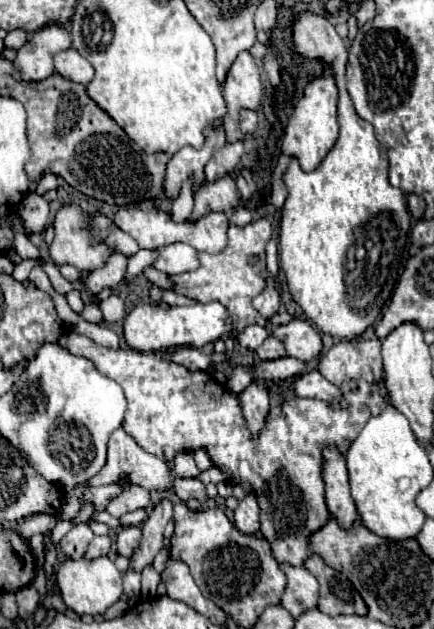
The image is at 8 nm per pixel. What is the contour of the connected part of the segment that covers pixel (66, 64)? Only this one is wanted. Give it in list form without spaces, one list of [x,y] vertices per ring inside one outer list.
[[[64,50],[64,52],[58,52],[54,56],[54,66],[58,70],[60,76],[72,80],[72,82],[78,82],[78,84],[90,84],[90,80],[94,78],[94,68],[88,60],[84,60],[76,50]]]

